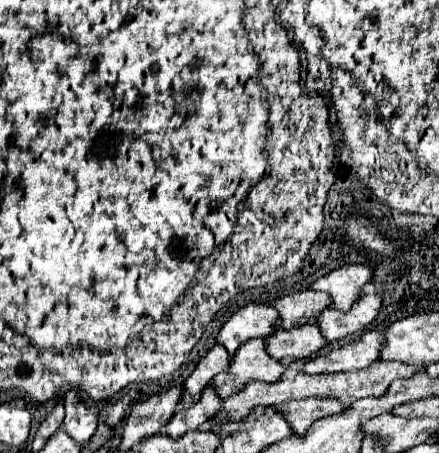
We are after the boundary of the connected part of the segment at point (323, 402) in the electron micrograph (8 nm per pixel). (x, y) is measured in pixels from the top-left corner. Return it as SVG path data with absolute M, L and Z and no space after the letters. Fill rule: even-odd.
M310 397L300 401L288 401L282 403L280 409L284 411L284 415L288 415L288 421L292 423L292 429L298 437L304 437L314 421L346 411L346 407L336 397Z

